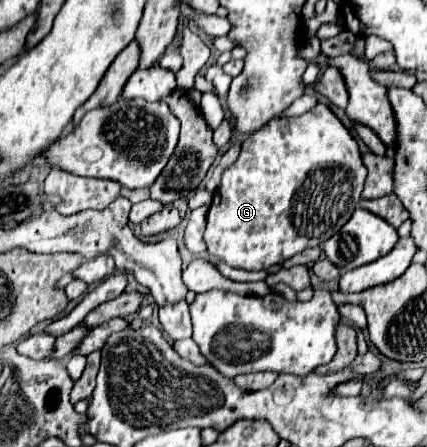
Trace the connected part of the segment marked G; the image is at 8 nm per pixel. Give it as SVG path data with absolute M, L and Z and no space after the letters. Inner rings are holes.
M315 105L313 109L309 109L307 113L303 113L299 117L273 119L265 127L261 127L259 131L255 131L249 139L245 139L245 143L241 147L239 159L223 173L223 181L221 181L219 189L215 191L213 203L211 203L209 213L207 213L207 229L205 229L207 251L211 255L219 257L221 261L225 261L227 265L237 267L237 269L247 269L247 271L261 271L261 269L269 269L275 263L283 263L285 259L291 259L293 255L297 255L297 253L301 253L301 251L305 251L309 247L321 245L323 241L327 241L331 235L335 235L349 221L349 217L353 215L355 207L359 205L365 177L367 177L367 169L363 165L363 159L361 159L357 141L351 137L349 129L331 113L331 109L327 105Z

